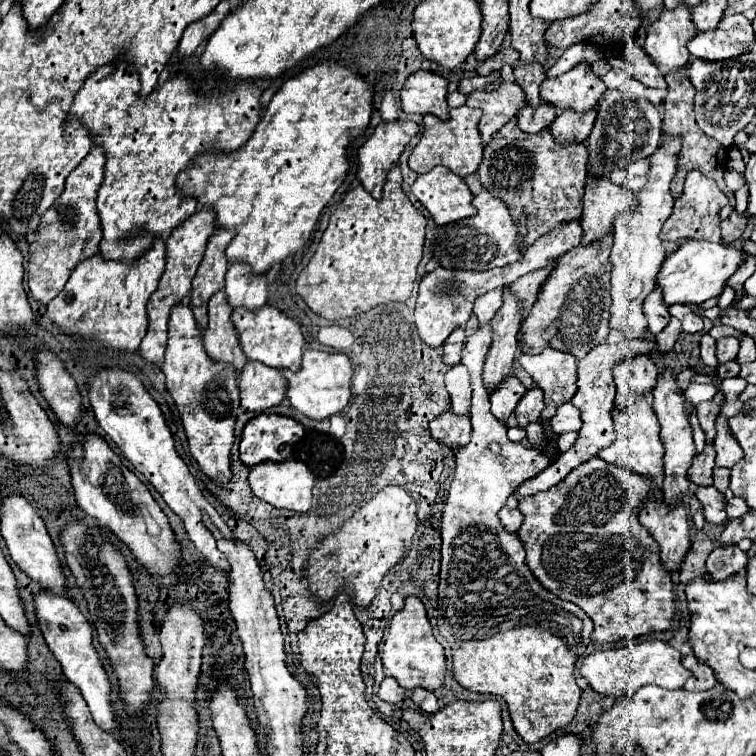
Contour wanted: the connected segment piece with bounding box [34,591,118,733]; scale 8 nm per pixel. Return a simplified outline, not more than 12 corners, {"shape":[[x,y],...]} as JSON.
{"shape":[[34,595],[46,645],[90,707],[118,733],[92,625],[66,597]]}

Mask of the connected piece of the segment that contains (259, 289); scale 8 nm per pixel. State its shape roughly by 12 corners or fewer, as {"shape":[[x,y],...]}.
{"shape":[[230,263],[224,291],[232,307],[258,309],[268,297],[266,275]]}

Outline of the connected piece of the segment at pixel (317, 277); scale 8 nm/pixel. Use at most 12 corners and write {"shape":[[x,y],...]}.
{"shape":[[394,165],[330,217],[296,291],[328,321],[406,301],[426,217]]}

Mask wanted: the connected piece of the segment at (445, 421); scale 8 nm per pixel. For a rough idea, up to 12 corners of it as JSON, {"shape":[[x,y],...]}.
{"shape":[[452,411],[430,421],[430,435],[456,451],[470,443],[470,417]]}

